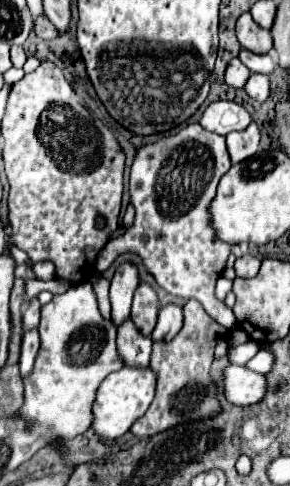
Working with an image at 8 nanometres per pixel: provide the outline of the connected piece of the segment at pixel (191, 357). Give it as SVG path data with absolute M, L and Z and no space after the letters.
M197 301L185 303L183 329L175 335L173 341L153 345L151 369L157 375L157 391L143 419L137 419L131 427L131 433L135 437L151 437L177 423L185 423L189 419L197 421L207 415L215 415L219 411L221 405L213 395L215 387L209 383L209 369L221 333L230 333L230 331L219 325L213 317L209 317L207 311L201 307L201 303Z

